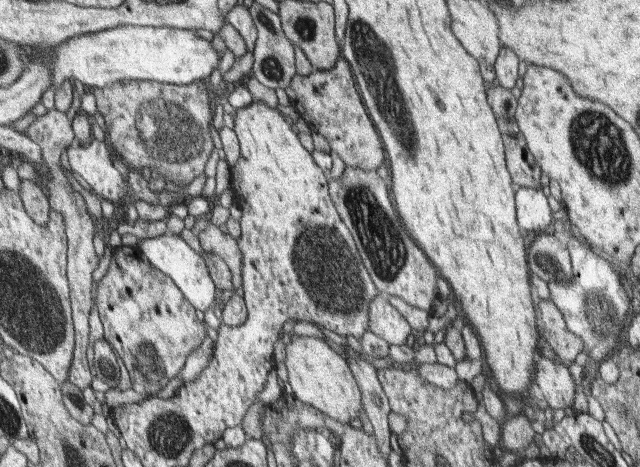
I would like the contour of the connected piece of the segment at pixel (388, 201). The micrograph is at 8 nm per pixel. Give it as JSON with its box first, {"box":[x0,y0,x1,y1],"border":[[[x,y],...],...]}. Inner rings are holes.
{"box":[329,166,437,313],"border":[[[347,166],[339,179],[329,177],[329,193],[343,223],[349,226],[355,238],[364,268],[382,295],[399,297],[413,307],[432,313],[437,297],[437,271],[428,254],[405,229],[385,179],[381,179],[375,170]]]}

